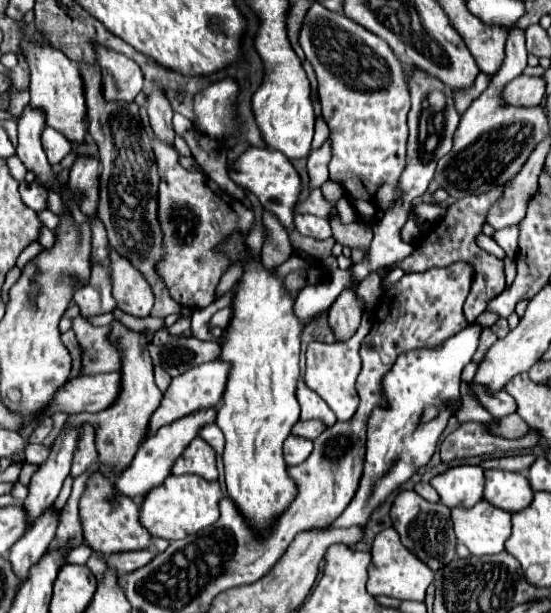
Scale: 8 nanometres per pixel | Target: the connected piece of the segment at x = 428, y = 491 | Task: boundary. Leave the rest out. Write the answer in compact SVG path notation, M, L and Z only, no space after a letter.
M417 483L417 485L415 485L415 493L419 493L419 495L421 495L423 499L427 499L427 501L433 501L433 503L439 501L437 491L435 491L429 483Z

